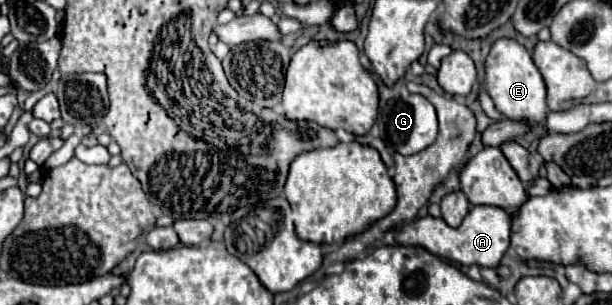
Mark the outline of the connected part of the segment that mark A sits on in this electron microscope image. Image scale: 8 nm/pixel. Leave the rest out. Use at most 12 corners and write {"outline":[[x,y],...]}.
{"outline":[[474,206],[460,228],[426,216],[396,242],[494,268],[510,246],[510,214]]}

